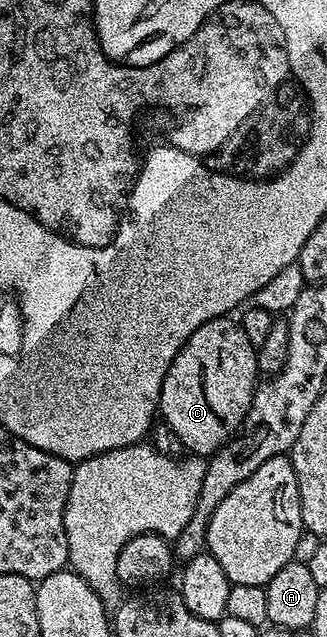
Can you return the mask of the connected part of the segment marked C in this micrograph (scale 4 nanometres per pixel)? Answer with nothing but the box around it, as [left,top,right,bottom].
[158,317,261,457]

